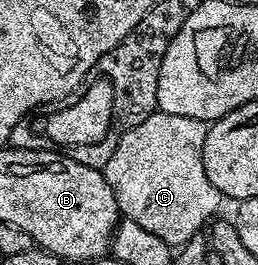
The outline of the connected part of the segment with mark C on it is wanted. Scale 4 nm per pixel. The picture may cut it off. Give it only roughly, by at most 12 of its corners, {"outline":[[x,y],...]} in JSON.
{"outline":[[160,110],[103,169],[118,213],[170,246],[220,213],[206,121]]}

